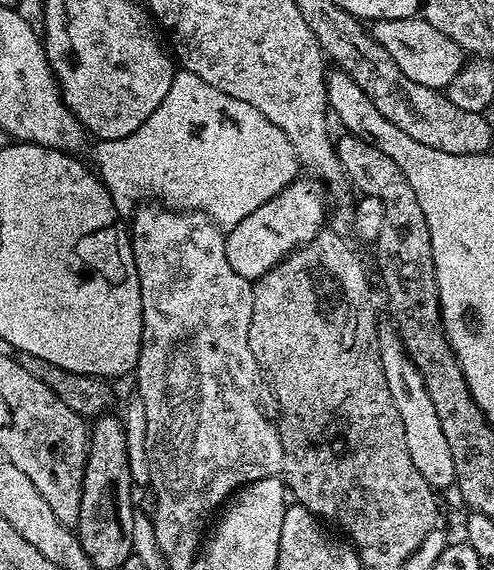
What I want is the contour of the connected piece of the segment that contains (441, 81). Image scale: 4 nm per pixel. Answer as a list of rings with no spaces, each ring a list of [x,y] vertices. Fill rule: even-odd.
[[[410,16],[406,20],[375,20],[372,24],[372,35],[376,42],[380,42],[380,46],[384,46],[384,50],[388,50],[392,62],[396,62],[396,66],[400,66],[400,70],[408,74],[412,82],[420,82],[420,86],[444,90],[463,68],[462,47],[452,42],[452,38],[440,34],[436,26],[418,16]]]

